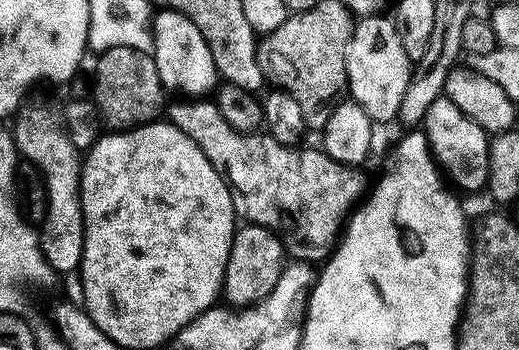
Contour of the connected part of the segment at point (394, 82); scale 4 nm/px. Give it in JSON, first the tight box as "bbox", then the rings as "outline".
{"bbox":[345,16,413,122],"outline":[[[390,16],[360,17],[354,22],[351,38],[345,47],[345,71],[347,72],[347,88],[350,100],[356,101],[371,117],[372,122],[394,122],[399,116],[401,99],[405,95],[405,87],[409,87],[413,72],[413,63],[409,55],[405,55],[405,47],[401,47],[401,35],[397,35],[397,27]]]}

